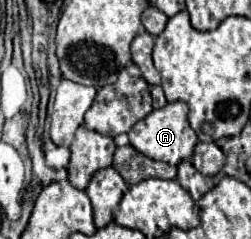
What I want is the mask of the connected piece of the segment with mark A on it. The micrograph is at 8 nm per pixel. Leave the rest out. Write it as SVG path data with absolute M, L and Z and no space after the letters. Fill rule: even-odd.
M182 101L168 103L162 109L154 109L150 115L146 115L142 121L138 121L130 129L130 133L128 133L130 145L134 149L138 149L140 153L144 153L146 157L156 159L156 161L164 161L164 163L170 163L170 165L178 165L180 161L190 159L192 151L198 143L198 137L196 137L194 129L190 127L186 115L188 115L188 107Z

